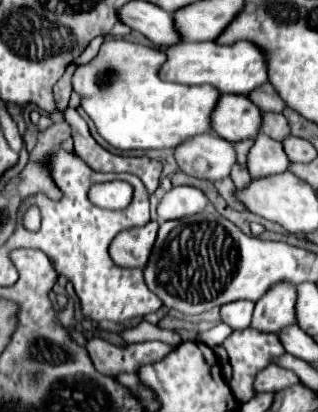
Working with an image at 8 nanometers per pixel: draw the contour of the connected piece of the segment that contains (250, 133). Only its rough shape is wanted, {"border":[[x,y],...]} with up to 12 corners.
{"border":[[223,94],[215,132],[231,142],[255,138],[263,112],[239,94]]}

